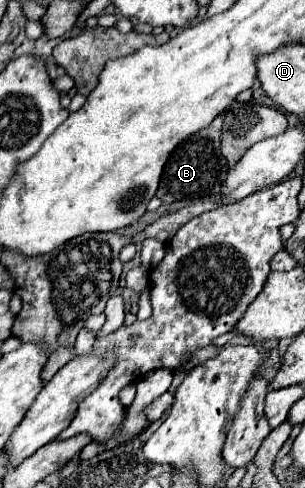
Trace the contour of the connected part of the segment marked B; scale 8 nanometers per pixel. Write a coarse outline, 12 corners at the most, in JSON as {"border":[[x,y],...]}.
{"border":[[223,117],[169,155],[163,203],[213,197],[229,171],[219,143]]}

